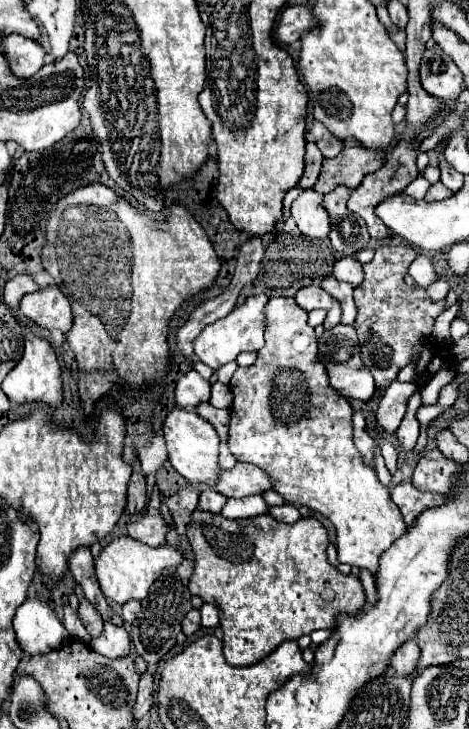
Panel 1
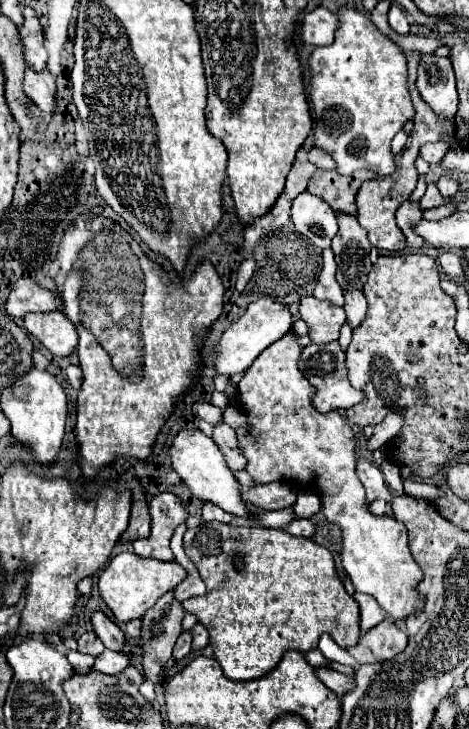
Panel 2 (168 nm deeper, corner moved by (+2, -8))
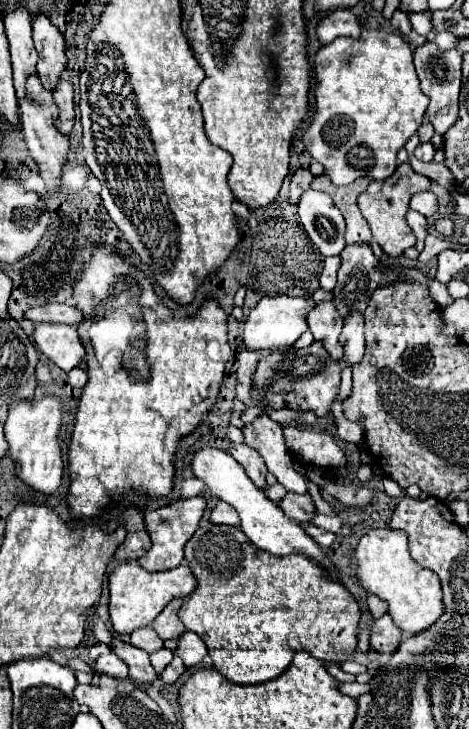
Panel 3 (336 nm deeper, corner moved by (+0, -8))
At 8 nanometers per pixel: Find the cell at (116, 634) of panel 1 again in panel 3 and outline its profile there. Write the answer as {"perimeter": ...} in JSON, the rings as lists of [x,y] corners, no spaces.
{"perimeter":[[[115,653],[101,655],[101,657],[97,659],[97,673],[99,673],[99,675],[117,677],[117,679],[127,679],[127,677],[129,677],[129,669],[127,669],[125,661],[121,661]]]}

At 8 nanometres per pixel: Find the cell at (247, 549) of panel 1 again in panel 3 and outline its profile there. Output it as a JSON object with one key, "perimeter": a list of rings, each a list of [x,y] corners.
{"perimeter":[[[211,525],[205,533],[201,533],[201,539],[199,539],[199,533],[195,537],[191,537],[191,541],[185,545],[185,559],[189,561],[189,567],[193,571],[193,575],[197,577],[197,589],[185,599],[183,607],[179,609],[179,619],[181,623],[185,625],[187,631],[193,631],[197,633],[203,643],[207,645],[209,649],[209,655],[213,659],[213,667],[225,677],[229,679],[231,683],[239,683],[239,685],[257,685],[257,683],[265,683],[265,681],[271,681],[275,677],[279,677],[291,663],[293,655],[297,651],[307,651],[311,653],[315,659],[319,661],[325,661],[325,663],[331,663],[331,665],[339,665],[343,661],[349,661],[357,649],[357,623],[359,623],[359,617],[361,617],[361,611],[359,611],[359,605],[357,601],[351,597],[351,593],[337,581],[337,579],[331,579],[315,561],[311,561],[309,557],[305,555],[285,555],[285,557],[277,557],[277,555],[271,555],[263,549],[257,549],[253,543],[245,543],[243,547],[243,531],[241,529],[235,529],[235,527],[229,527],[229,525]]]}

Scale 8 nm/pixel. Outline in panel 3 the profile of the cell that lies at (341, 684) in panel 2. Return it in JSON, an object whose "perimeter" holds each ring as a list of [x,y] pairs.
{"perimeter":[[[355,681],[355,683],[343,683],[343,685],[341,685],[341,691],[343,691],[345,695],[357,699],[357,697],[369,693],[369,691],[371,691],[371,685],[361,685],[361,683],[357,683],[357,681]]]}

